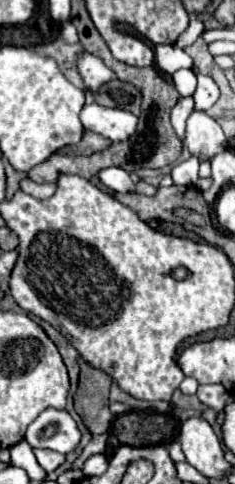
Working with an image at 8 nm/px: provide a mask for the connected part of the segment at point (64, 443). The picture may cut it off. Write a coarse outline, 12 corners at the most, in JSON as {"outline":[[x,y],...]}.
{"outline":[[45,409],[27,429],[31,447],[69,453],[81,433],[65,409]]}

